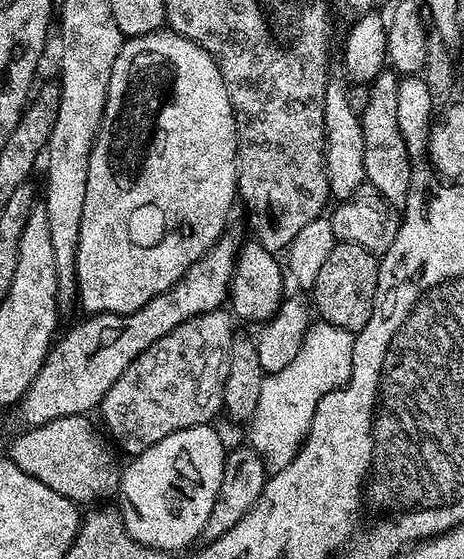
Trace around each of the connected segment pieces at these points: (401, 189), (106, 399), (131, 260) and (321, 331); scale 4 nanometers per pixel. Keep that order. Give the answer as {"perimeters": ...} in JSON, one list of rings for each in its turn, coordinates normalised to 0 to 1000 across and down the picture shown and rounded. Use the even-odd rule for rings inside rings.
{"perimeters":[[[[845,125],[810,134],[793,161],[789,197],[776,208],[784,234],[784,318],[804,329],[838,361],[869,360],[884,333],[890,288],[879,286],[879,258],[871,252],[873,231],[858,225],[858,154],[862,143]]],[[[481,549],[412,565],[366,590],[366,597],[341,605],[332,619],[306,626],[306,633],[263,662],[263,673],[228,698],[211,732],[231,778],[261,810],[295,816],[349,791],[358,776],[463,753],[463,744],[476,742],[504,603],[500,580],[502,560]]],[[[347,54],[269,70],[254,104],[246,104],[246,125],[237,125],[237,154],[228,161],[228,190],[203,261],[190,277],[185,315],[185,361],[177,361],[177,397],[168,404],[168,447],[164,449],[164,521],[183,560],[244,558],[256,565],[297,555],[341,526],[366,519],[485,420],[500,363],[511,363],[509,340],[509,213],[496,190],[487,147],[461,111],[461,104],[435,82],[409,75],[369,54]]],[[[681,576],[657,597],[657,608],[631,648],[599,667],[571,671],[556,726],[532,760],[530,780],[539,800],[565,819],[580,846],[616,841],[616,834],[634,826],[642,805],[664,782],[668,755],[690,714],[744,692],[759,674],[761,633],[761,596],[718,580]]]]}

